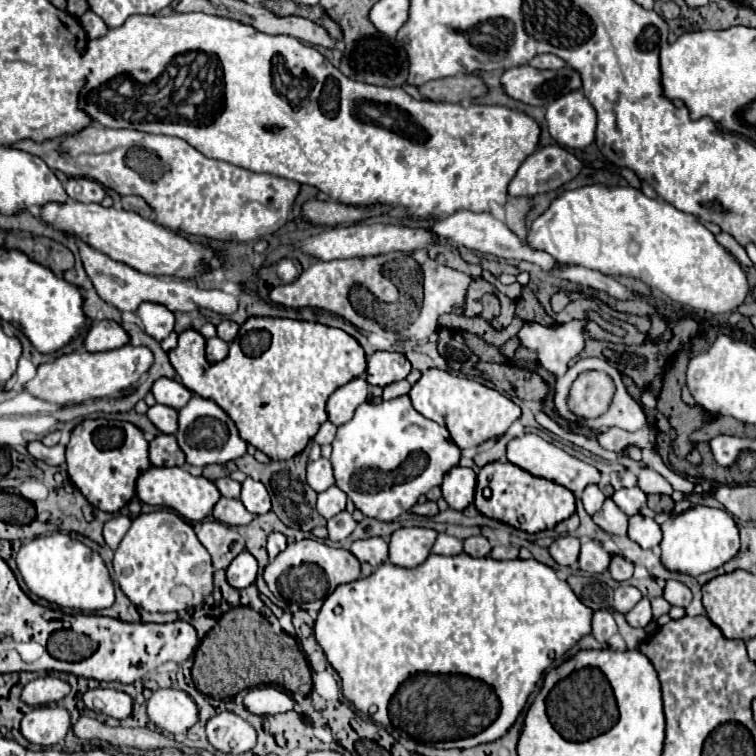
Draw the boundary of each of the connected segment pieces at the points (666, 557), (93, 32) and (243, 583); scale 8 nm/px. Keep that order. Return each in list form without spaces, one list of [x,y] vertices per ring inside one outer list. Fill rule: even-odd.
[[[693,506],[661,524],[661,562],[671,572],[699,576],[729,562],[739,552],[739,530],[735,520],[719,508]]]
[[[87,10],[83,16],[81,16],[81,24],[83,24],[83,28],[85,28],[85,32],[87,32],[87,36],[89,38],[101,38],[103,34],[107,34],[107,24],[95,14],[95,12],[91,12],[91,10]]]
[[[241,552],[227,568],[227,582],[237,590],[251,586],[255,578],[257,578],[257,560],[249,552]]]

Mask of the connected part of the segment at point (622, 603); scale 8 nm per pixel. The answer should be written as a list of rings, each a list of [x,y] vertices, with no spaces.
[[[619,586],[615,590],[615,598],[613,598],[613,608],[621,614],[627,614],[639,600],[643,598],[643,594],[635,588],[635,586]]]

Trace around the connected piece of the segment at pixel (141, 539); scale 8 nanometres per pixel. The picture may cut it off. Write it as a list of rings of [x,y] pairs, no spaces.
[[[167,510],[141,514],[133,520],[115,550],[113,572],[123,594],[147,612],[179,612],[193,608],[215,590],[215,568],[207,548],[197,540],[191,524]]]

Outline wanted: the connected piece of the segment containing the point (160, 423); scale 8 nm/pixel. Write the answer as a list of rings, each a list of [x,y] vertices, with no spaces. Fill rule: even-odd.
[[[155,404],[153,408],[149,408],[147,418],[163,432],[163,434],[175,434],[177,430],[177,410],[163,406],[163,404]]]

